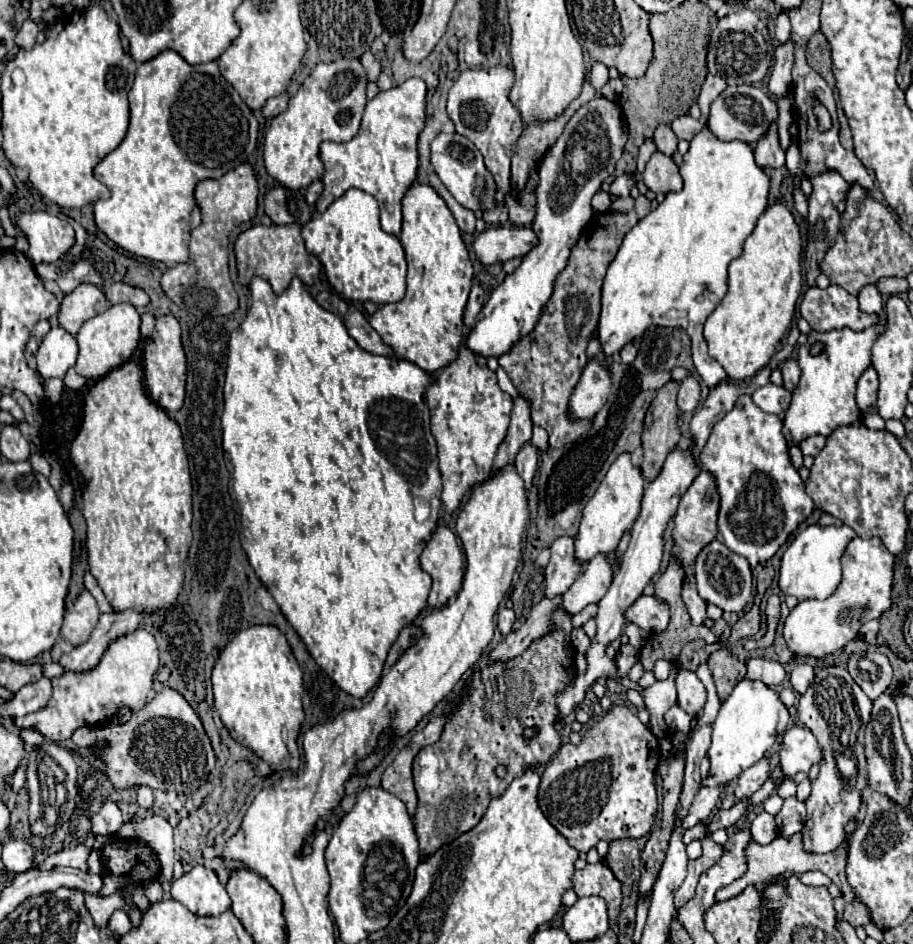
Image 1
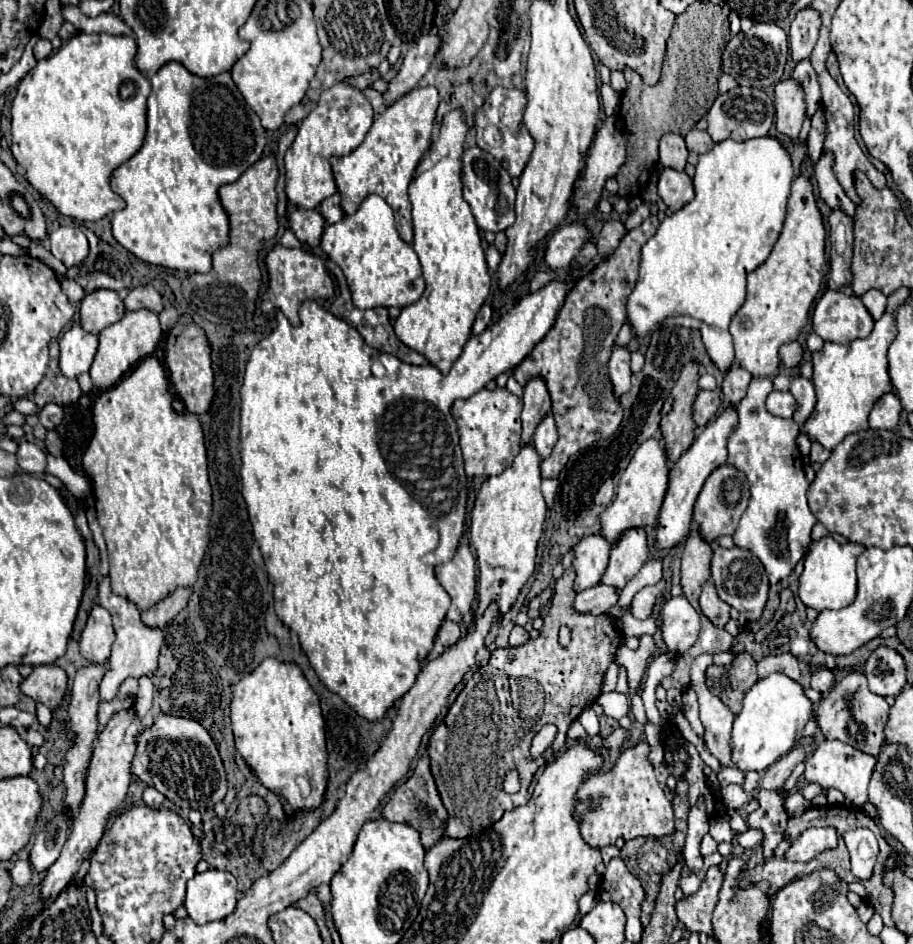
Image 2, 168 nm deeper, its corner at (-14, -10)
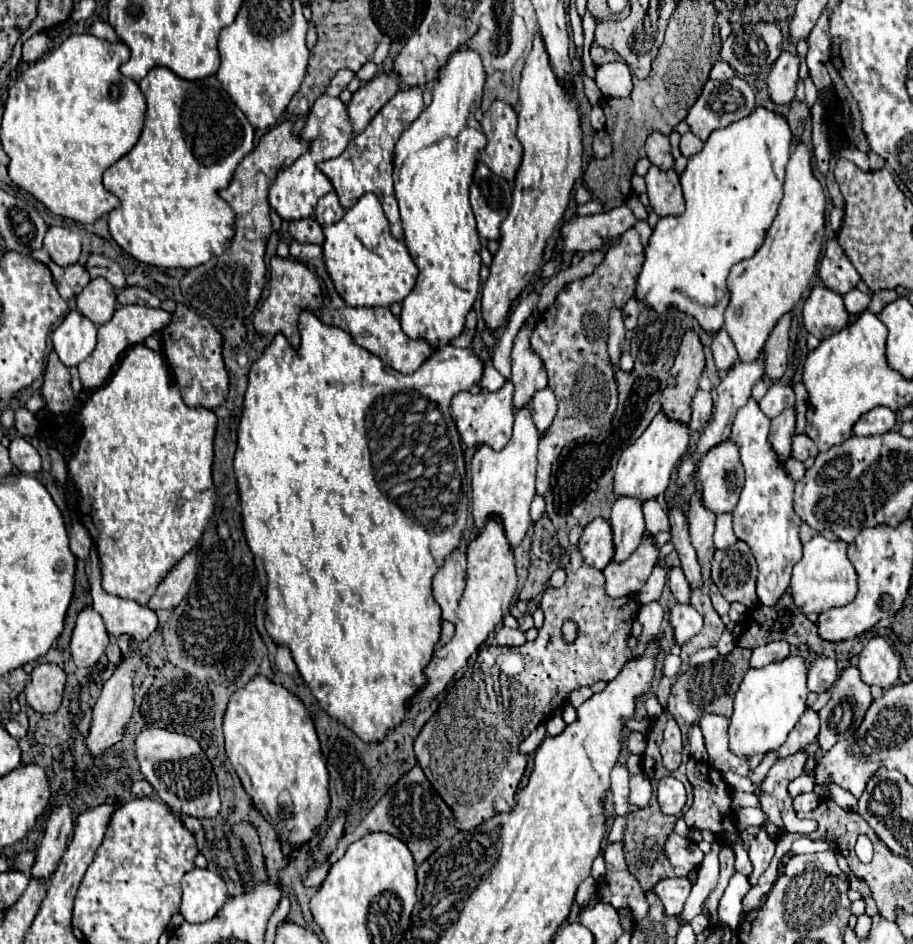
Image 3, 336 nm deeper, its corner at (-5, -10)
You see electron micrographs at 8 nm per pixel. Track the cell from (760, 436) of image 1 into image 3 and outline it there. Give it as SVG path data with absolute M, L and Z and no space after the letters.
M749 398L747 404L737 412L731 434L731 442L739 448L739 456L745 468L745 486L741 490L737 508L733 510L733 530L735 536L751 548L757 560L757 596L765 606L773 606L775 600L787 590L791 570L801 558L801 518L793 510L795 482L787 474L783 462L769 442L769 424L771 420L759 410L757 402Z

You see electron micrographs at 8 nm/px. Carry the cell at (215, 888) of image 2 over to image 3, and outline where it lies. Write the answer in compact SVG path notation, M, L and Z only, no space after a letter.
M193 868L181 880L181 914L187 922L207 922L223 906L227 898L225 882L201 868Z

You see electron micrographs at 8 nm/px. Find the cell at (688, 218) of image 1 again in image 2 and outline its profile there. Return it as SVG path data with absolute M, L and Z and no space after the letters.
M774 136L750 138L748 142L736 142L732 138L728 138L724 142L718 142L718 144L714 144L714 148L708 154L700 156L700 160L698 160L695 168L695 174L692 178L695 191L694 200L688 202L682 210L678 210L672 216L664 218L662 224L658 226L656 234L642 248L642 262L640 262L638 282L636 282L634 292L628 298L628 322L632 324L632 330L634 330L636 336L650 334L652 330L660 328L664 324L664 320L668 320L668 318L676 320L682 326L690 326L690 328L693 326L693 328L699 329L704 346L708 350L708 356L712 358L712 362L722 372L726 372L732 366L732 362L734 362L734 346L732 346L732 336L728 332L728 326L730 326L730 320L732 320L734 314L744 304L744 298L746 298L746 274L756 270L770 256L770 252L772 252L772 248L774 248L774 244L776 244L776 240L778 240L778 236L782 232L784 218L786 218L786 202L788 202L788 196L790 196L790 184L792 184L792 178L794 178L794 168L792 168L792 160L790 160L788 150Z

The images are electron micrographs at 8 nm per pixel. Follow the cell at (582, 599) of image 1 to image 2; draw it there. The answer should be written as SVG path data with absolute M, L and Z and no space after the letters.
M644 528L626 530L618 540L616 546L610 550L610 564L602 578L604 584L622 590L644 566L648 558L648 538Z

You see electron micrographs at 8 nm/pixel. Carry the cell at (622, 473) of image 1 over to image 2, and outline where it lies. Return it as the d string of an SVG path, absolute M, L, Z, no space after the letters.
M650 438L644 444L638 446L638 450L634 452L628 468L624 470L618 490L616 490L616 498L612 500L612 504L602 512L602 536L616 544L618 536L628 530L628 528L636 528L636 526L654 526L664 494L668 490L668 458L666 458L666 450L664 446Z

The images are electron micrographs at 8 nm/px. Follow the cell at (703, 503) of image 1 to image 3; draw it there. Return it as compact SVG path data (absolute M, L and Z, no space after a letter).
M731 440L721 442L715 450L709 450L699 462L697 488L701 490L701 502L715 516L729 514L739 502L743 488L743 466L739 462L739 450Z

